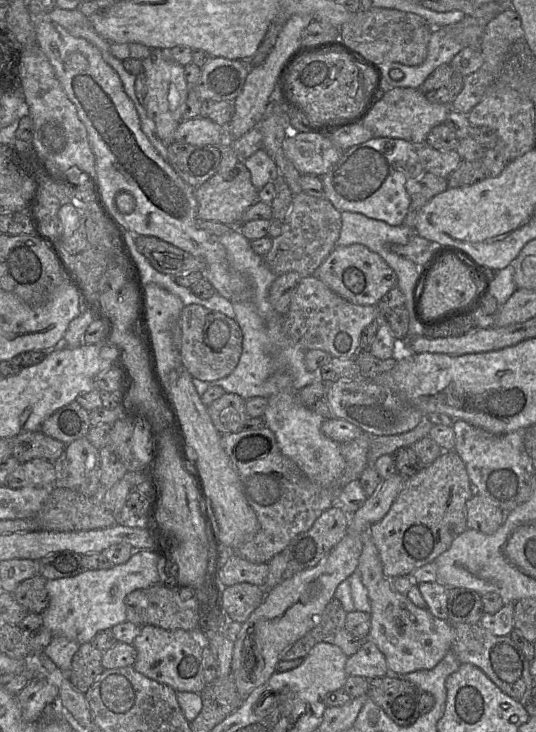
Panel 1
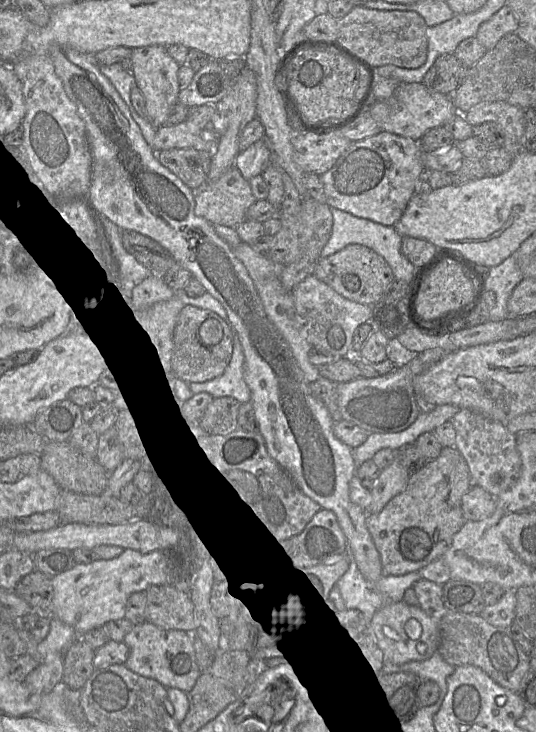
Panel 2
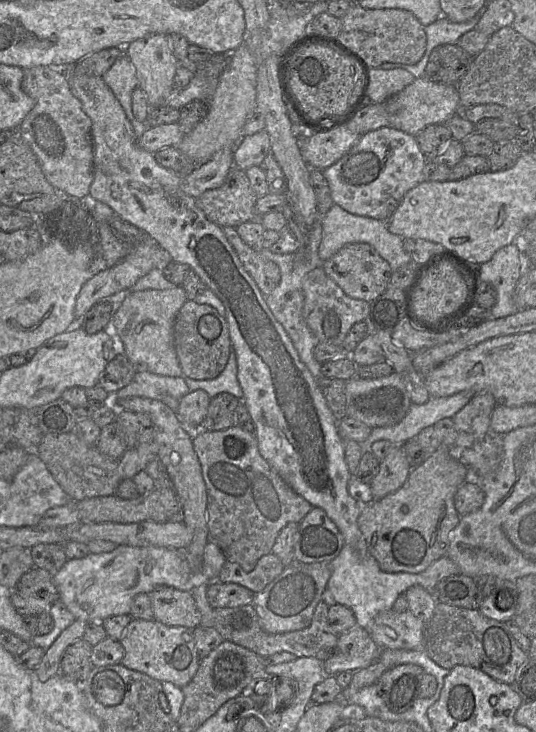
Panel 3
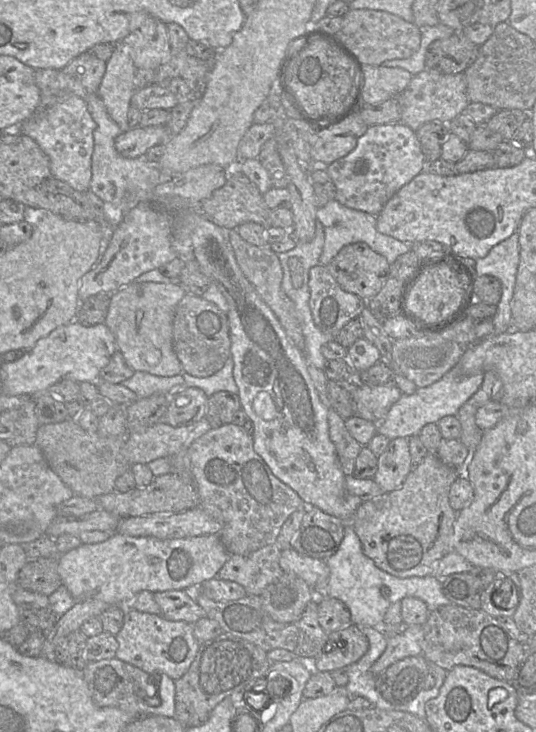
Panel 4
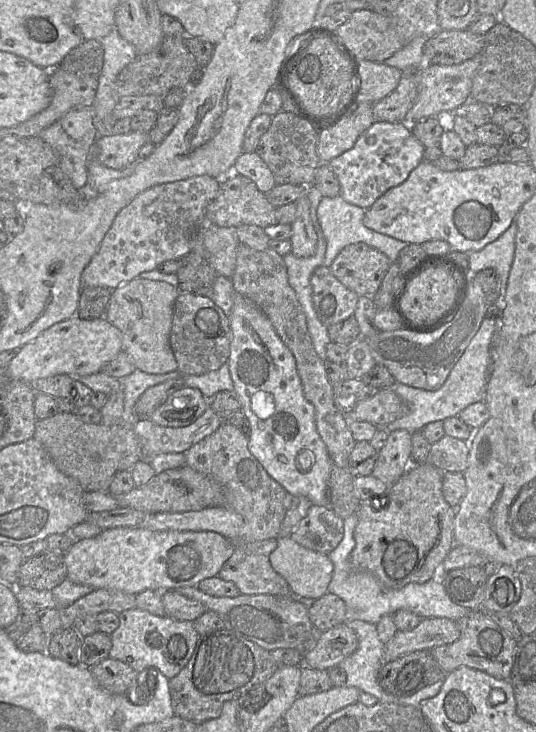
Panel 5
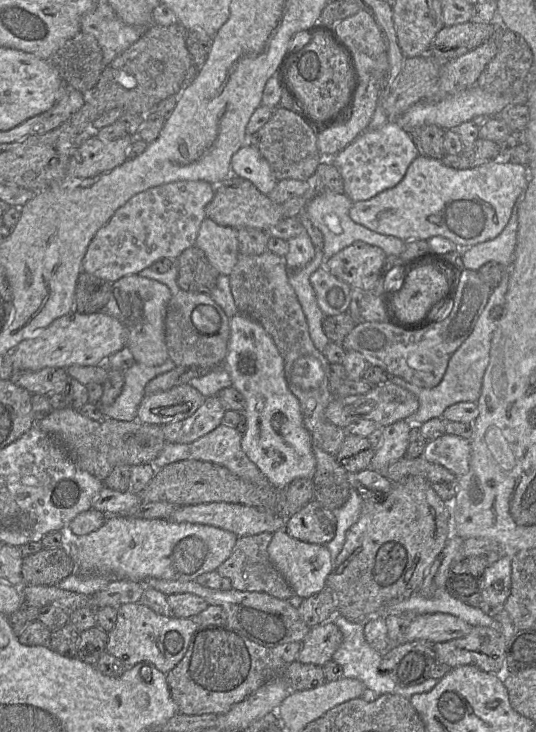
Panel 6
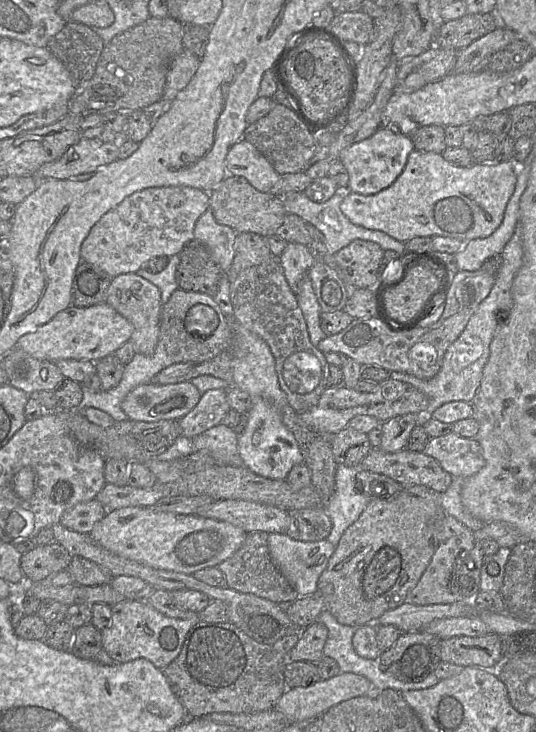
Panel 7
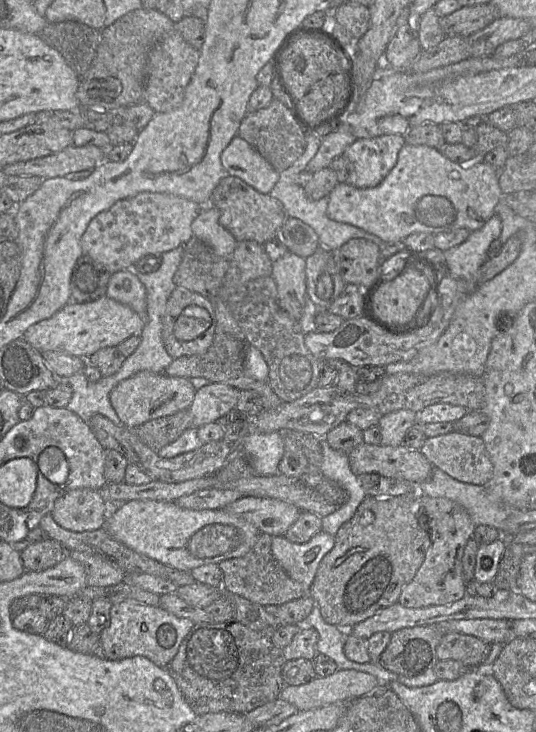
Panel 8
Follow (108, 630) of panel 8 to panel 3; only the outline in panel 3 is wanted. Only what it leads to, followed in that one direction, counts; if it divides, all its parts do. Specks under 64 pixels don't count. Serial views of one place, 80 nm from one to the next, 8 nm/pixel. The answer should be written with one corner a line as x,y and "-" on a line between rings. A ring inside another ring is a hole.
131,618
119,642
125,651
121,664
160,682
171,682
180,688
191,681
201,660
195,650
193,629
184,626
167,626
155,619

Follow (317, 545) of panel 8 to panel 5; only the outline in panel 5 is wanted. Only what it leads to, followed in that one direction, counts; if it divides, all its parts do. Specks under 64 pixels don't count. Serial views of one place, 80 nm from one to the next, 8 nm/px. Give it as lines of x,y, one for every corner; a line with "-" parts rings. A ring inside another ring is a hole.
290,536
279,537
277,547
270,554
270,563
289,584
293,595
298,599
311,602
328,592
334,565
327,554
307,549

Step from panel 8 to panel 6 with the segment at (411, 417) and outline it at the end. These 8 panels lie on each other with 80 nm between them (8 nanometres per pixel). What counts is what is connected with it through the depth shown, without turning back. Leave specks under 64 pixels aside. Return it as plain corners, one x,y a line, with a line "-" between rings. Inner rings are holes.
399,420
385,426
383,444
376,450
370,467
381,472
391,463
406,456
411,428
412,425
407,420

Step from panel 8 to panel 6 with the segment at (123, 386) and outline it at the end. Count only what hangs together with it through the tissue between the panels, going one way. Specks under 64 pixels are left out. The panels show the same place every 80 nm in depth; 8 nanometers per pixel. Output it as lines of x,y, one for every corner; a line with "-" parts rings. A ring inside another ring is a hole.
190,384
175,386
167,391
145,395
137,420
146,424
166,425
190,417
205,397

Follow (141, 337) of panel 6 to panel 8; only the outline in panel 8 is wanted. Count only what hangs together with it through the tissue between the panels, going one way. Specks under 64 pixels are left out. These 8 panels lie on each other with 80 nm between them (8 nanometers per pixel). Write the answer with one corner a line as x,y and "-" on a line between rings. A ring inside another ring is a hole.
131,270
111,274
106,296
130,307
146,322
146,288

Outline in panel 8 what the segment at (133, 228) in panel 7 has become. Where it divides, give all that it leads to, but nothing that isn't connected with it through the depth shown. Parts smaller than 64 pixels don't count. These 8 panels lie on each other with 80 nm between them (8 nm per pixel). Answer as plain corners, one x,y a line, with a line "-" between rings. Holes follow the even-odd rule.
138,193
116,202
89,222
81,237
83,254
102,264
111,274
132,269
146,255
163,254
188,242
193,236
191,224
201,210
199,204
182,197

